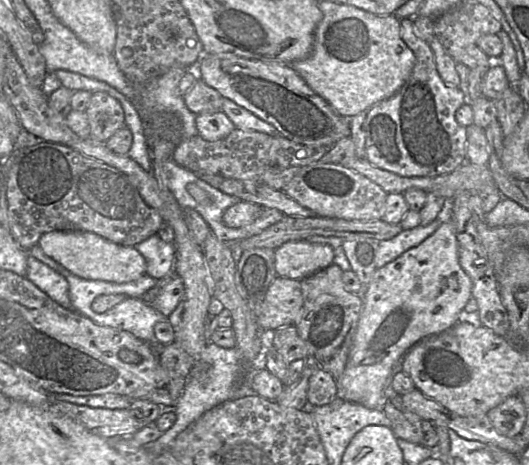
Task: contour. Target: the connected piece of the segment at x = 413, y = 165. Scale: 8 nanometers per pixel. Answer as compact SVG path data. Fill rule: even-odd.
M414 20L400 21L401 37L415 55L416 62L405 84L392 97L378 102L366 112L363 124L365 133L364 158L373 166L404 177L437 177L454 171L466 162L467 130L455 119L457 109L467 101L462 87L446 84L440 77L434 53L429 44L421 39Z

